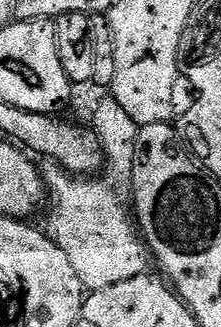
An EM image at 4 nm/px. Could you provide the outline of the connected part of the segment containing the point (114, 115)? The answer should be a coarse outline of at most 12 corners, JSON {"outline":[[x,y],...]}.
{"outline":[[94,111],[97,179],[40,169],[48,235],[88,291],[143,276],[128,204],[140,127]]}

